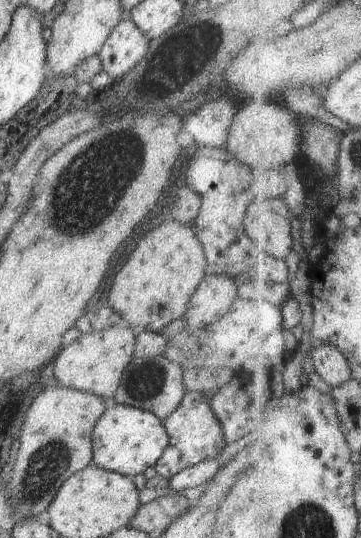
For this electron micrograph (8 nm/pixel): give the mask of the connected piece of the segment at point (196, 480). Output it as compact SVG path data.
M223 454L214 459L206 459L206 461L188 465L186 469L182 469L171 477L169 487L173 491L181 491L187 487L198 487L198 485L208 482L221 469L227 455Z

